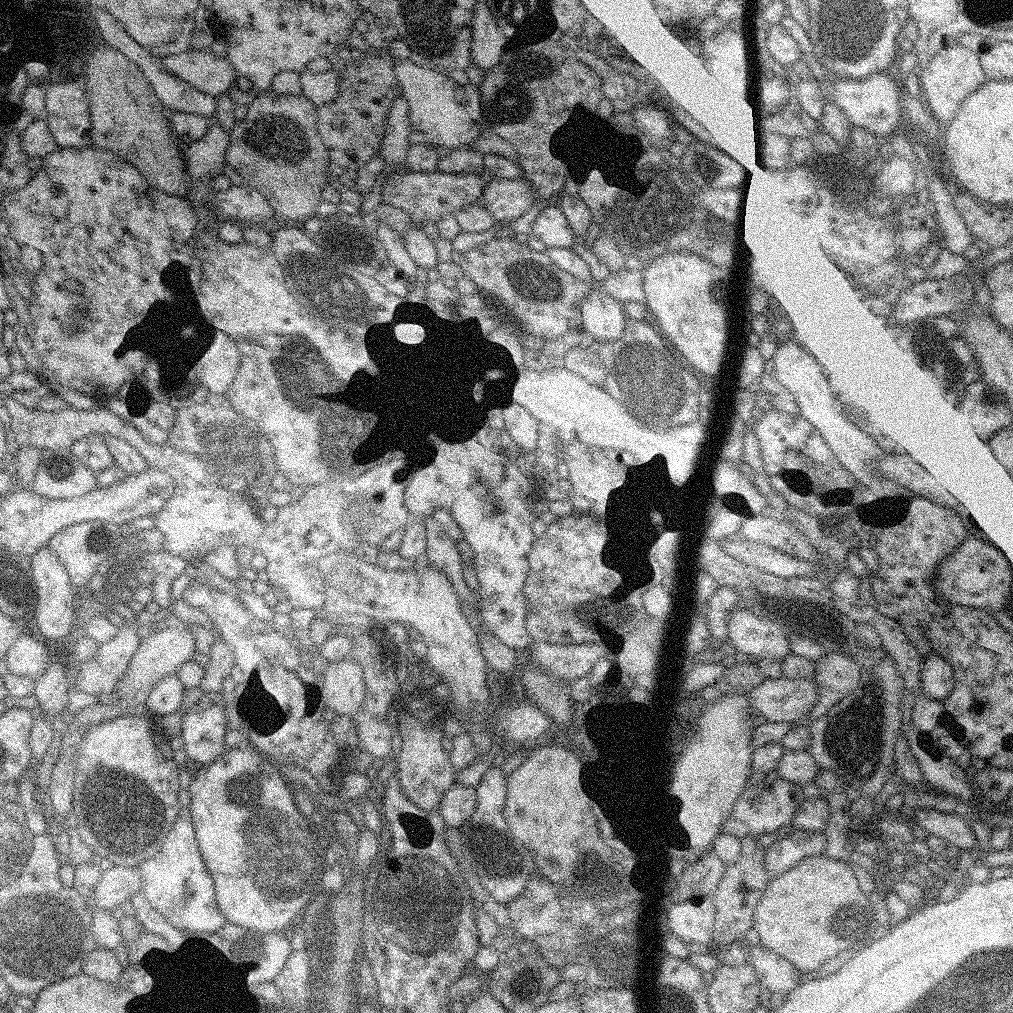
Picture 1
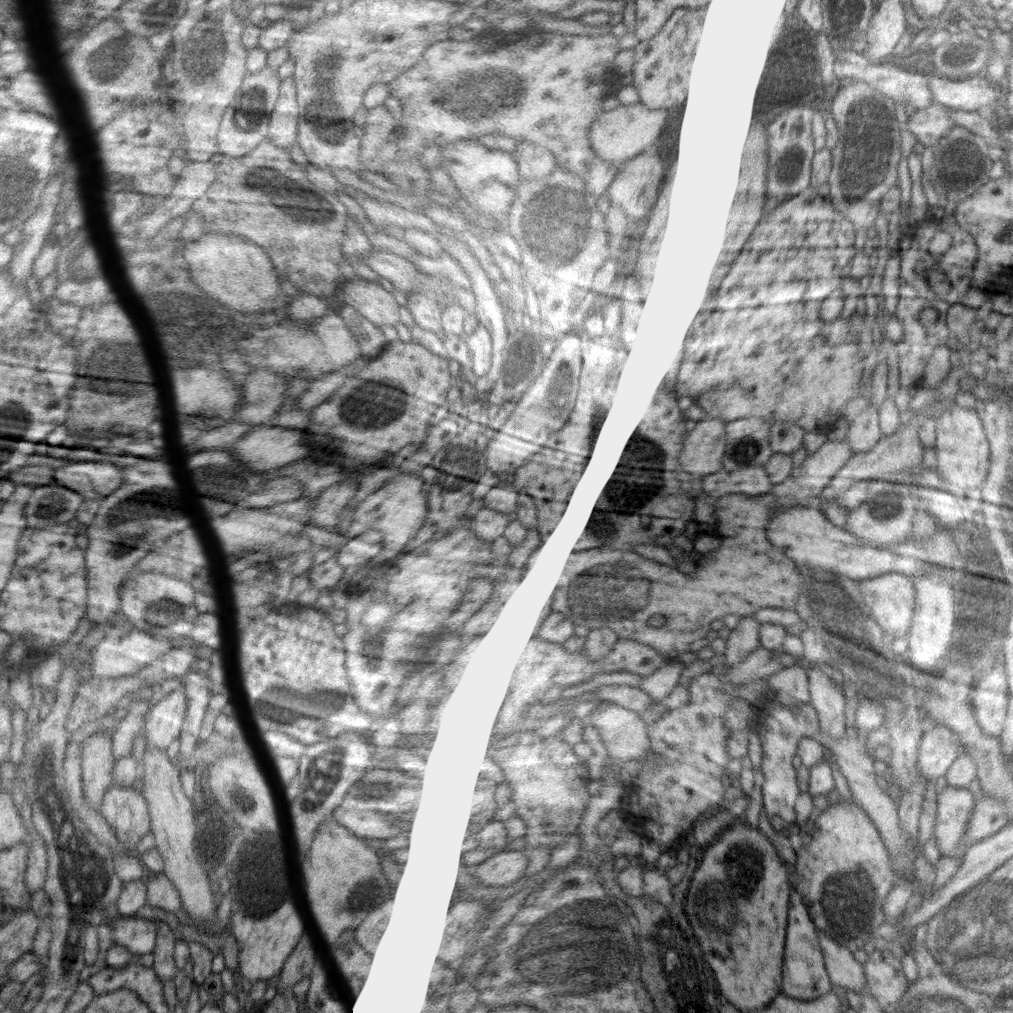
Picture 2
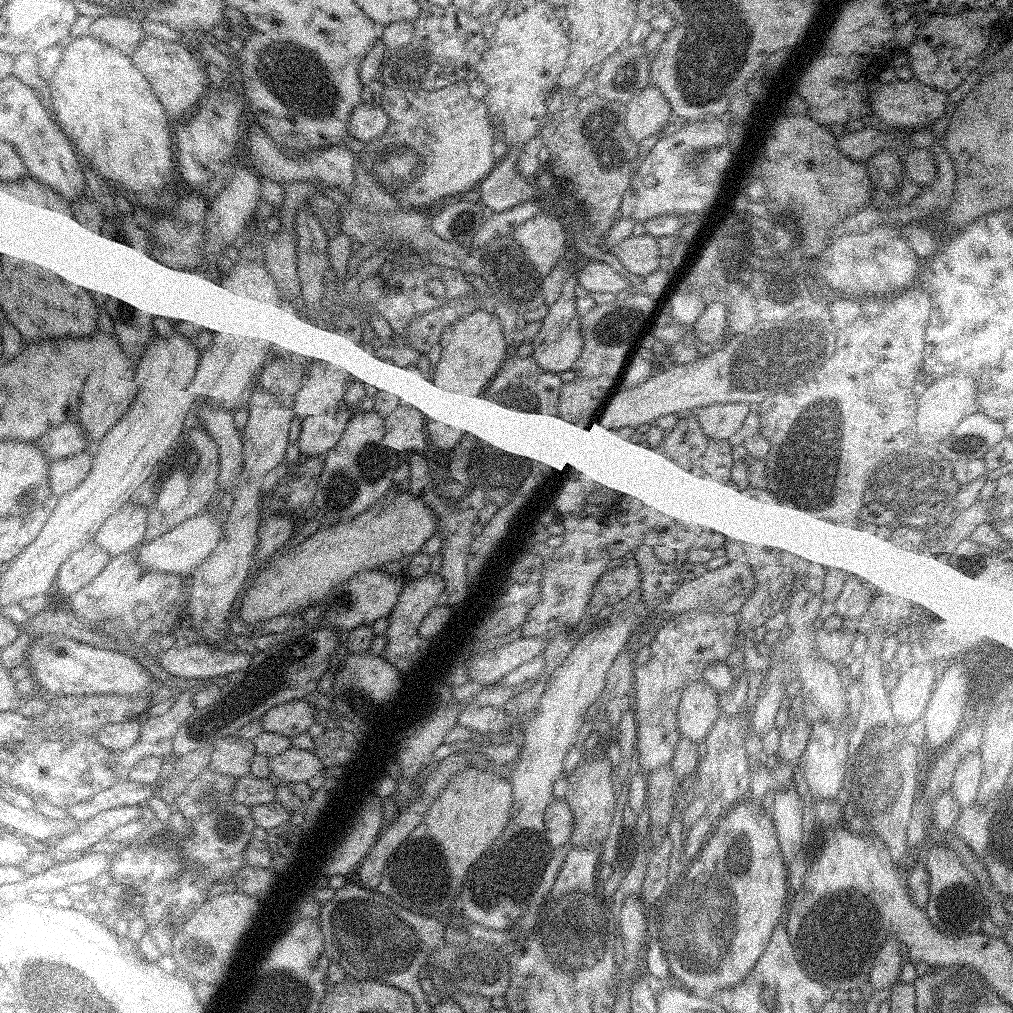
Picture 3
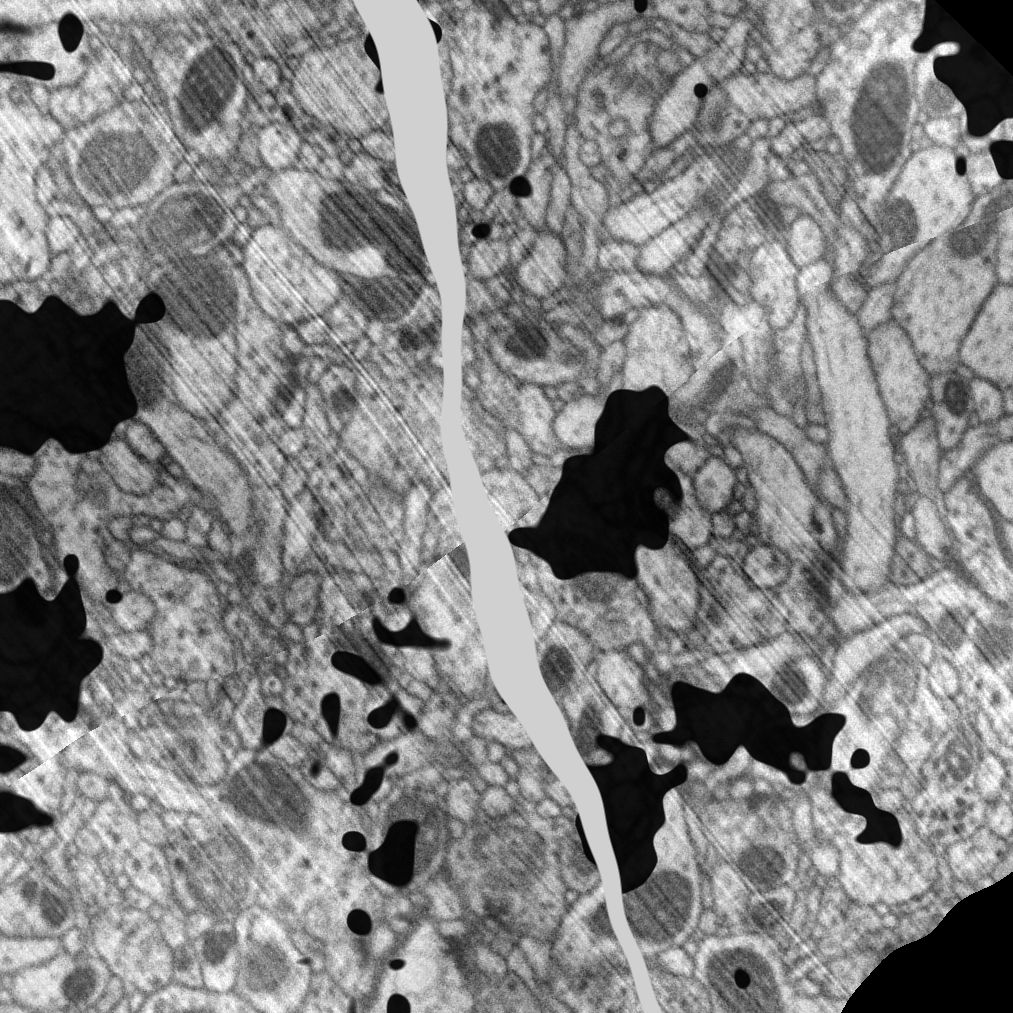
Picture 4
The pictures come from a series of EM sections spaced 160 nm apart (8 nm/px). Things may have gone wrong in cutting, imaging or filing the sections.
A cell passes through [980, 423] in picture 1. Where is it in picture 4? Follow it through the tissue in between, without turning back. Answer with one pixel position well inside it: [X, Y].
[813, 279]

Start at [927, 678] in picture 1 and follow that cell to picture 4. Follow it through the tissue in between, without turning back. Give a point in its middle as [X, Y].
[674, 113]

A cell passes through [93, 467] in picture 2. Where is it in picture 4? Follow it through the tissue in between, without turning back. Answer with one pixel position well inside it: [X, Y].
[713, 482]

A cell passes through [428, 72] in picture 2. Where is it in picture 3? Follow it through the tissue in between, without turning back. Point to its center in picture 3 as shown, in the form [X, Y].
[828, 59]

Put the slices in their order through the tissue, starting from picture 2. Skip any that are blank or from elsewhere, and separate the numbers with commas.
2, 1, 3, 4

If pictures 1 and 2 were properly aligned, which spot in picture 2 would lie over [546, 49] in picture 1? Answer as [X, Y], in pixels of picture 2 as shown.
[236, 161]

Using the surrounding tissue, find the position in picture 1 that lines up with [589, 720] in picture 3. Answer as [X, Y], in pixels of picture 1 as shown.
[442, 716]

